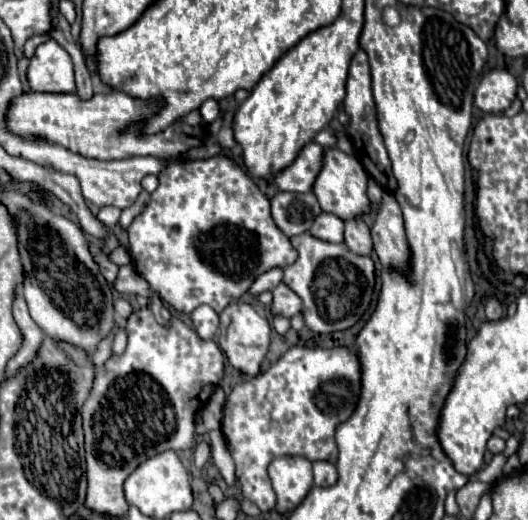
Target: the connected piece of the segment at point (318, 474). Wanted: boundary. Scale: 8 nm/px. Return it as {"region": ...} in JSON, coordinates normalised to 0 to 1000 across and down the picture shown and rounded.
{"region":[[[597,888],[593,892],[593,927],[604,938],[631,935],[638,927],[638,900],[627,888]]]}

